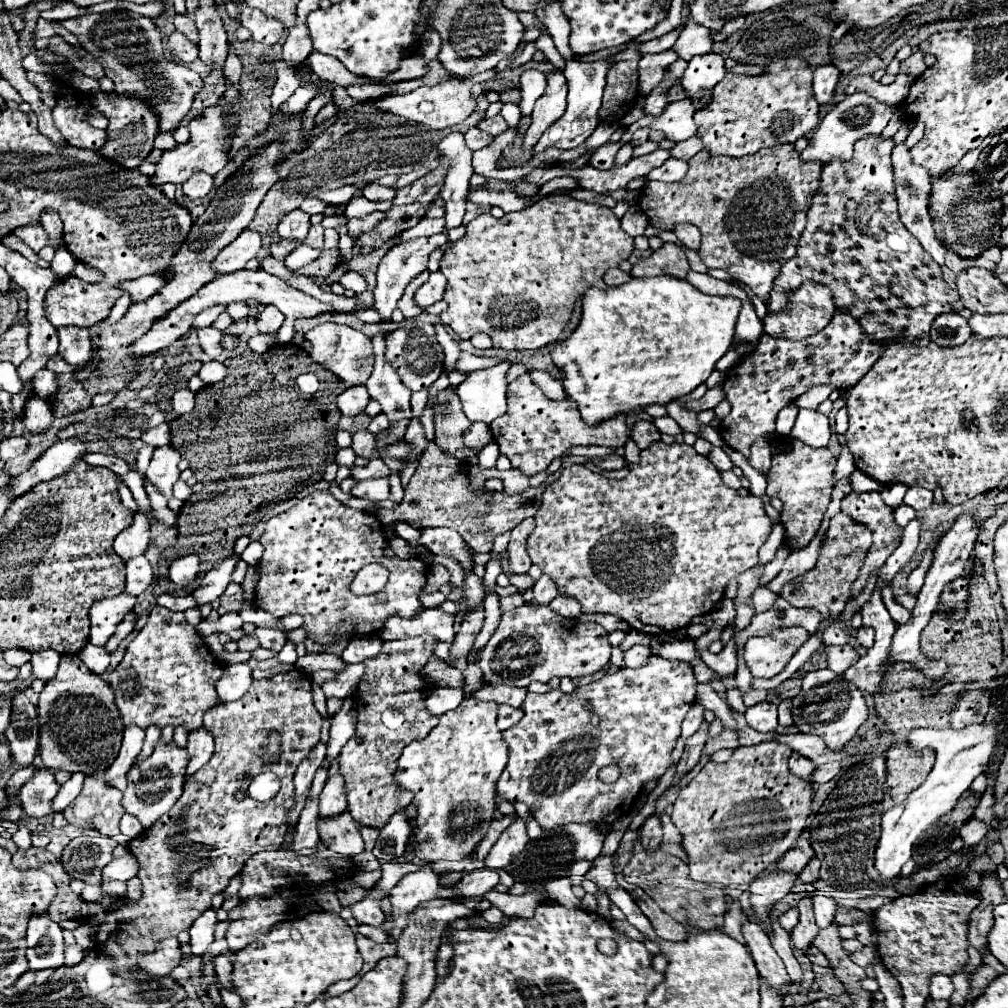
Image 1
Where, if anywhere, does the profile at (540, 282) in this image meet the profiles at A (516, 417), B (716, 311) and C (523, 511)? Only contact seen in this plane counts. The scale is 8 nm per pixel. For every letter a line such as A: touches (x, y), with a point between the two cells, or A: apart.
A: apart
B: touches (593, 287)
C: apart

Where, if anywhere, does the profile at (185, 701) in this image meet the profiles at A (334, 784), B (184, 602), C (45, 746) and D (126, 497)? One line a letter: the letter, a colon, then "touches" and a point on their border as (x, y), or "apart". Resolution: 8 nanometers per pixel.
A: apart
B: touches (169, 609)
C: touches (115, 703)
D: apart

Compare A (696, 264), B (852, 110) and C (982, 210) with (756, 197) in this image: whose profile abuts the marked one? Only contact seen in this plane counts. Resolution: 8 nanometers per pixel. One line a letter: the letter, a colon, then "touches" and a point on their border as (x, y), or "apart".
A: touches (702, 260)
B: touches (810, 160)
C: apart

